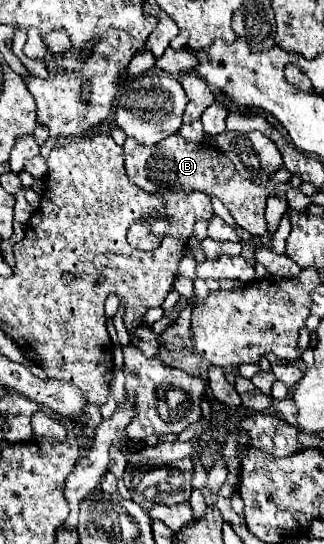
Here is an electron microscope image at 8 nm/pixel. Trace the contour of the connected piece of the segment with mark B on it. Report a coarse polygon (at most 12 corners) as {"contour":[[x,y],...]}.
{"contour":[[174,133],[152,147],[128,137],[128,179],[156,195],[218,197],[250,235],[268,231],[266,185],[242,179],[206,141]]}

